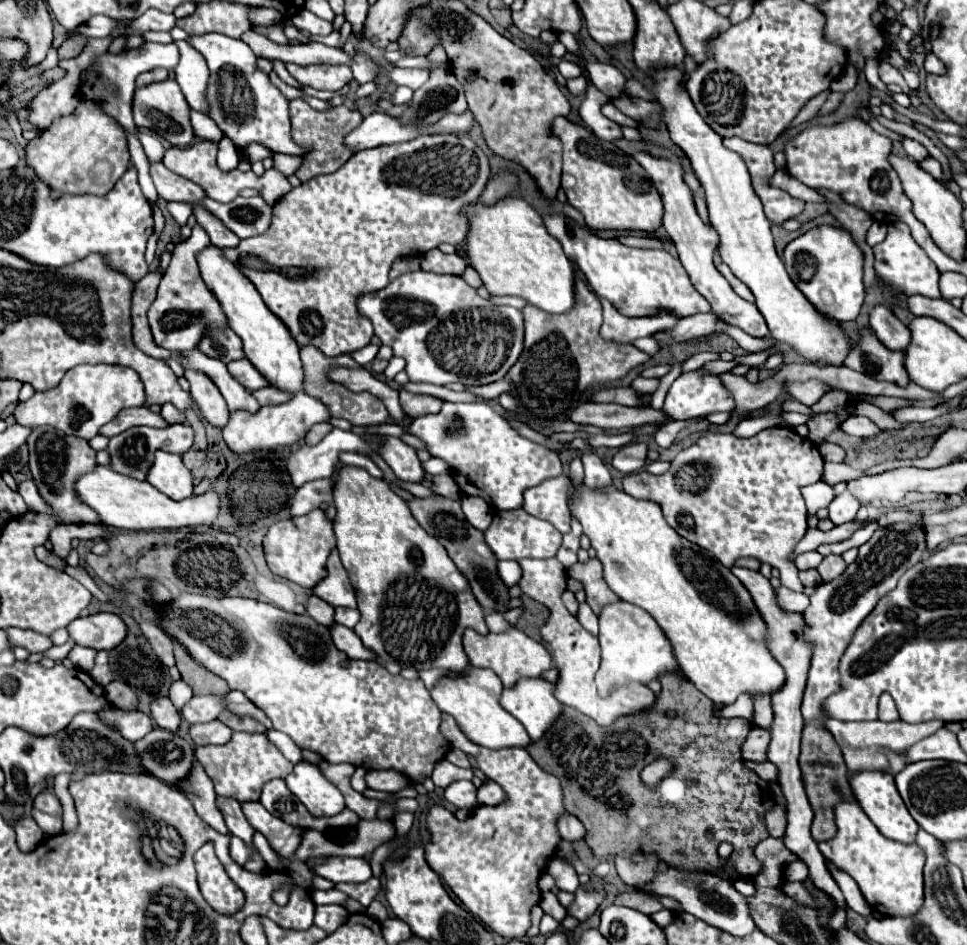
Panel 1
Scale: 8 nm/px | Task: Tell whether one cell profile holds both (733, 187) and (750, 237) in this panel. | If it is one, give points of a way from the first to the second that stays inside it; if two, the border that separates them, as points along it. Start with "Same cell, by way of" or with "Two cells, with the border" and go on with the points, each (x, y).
Same cell, by way of (744, 235)

